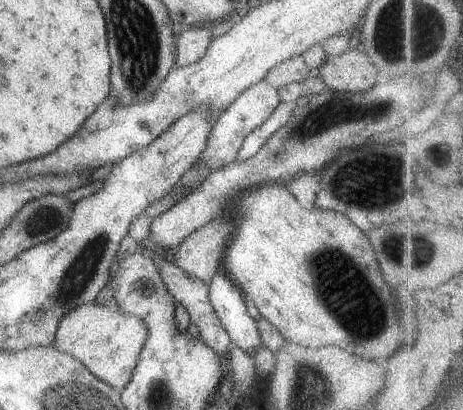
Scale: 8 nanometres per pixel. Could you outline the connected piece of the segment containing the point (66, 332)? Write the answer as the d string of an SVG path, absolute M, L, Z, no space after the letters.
M87 302L75 306L60 319L52 347L79 360L102 382L120 391L131 377L146 335L143 320L127 315L116 307L101 307Z

